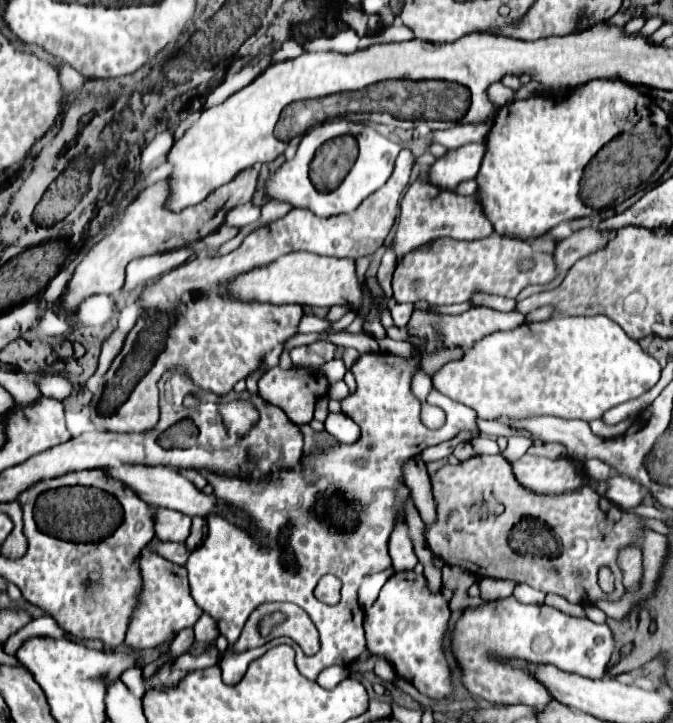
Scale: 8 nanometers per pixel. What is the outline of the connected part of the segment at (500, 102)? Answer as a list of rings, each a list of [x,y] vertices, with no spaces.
[[[494,82],[488,86],[488,98],[494,104],[494,108],[502,108],[504,104],[510,104],[514,100],[514,92],[502,82]]]

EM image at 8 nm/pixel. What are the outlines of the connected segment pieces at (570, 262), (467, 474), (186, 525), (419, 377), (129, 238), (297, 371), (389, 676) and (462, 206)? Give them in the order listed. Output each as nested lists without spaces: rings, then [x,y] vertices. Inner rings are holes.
[[[584,228],[584,230],[578,230],[574,232],[572,236],[564,238],[558,242],[556,246],[556,264],[560,264],[560,276],[556,276],[556,280],[552,280],[550,284],[544,284],[544,286],[526,286],[516,300],[524,300],[528,298],[530,294],[536,294],[536,292],[542,292],[542,290],[552,290],[556,288],[564,276],[568,274],[568,270],[584,256],[592,254],[592,252],[598,252],[600,248],[606,248],[608,242],[616,236],[616,230],[596,230],[596,228]]]
[[[502,454],[478,456],[458,466],[446,464],[432,476],[432,492],[438,508],[438,520],[436,524],[426,526],[426,538],[434,556],[438,556],[444,564],[466,568],[482,578],[488,576],[508,578],[518,584],[524,582],[544,594],[560,594],[574,604],[620,600],[626,590],[618,568],[618,556],[624,548],[640,548],[642,532],[648,530],[642,516],[622,510],[590,486],[584,486],[580,492],[568,492],[560,498],[540,498],[524,492],[524,488],[516,484],[510,464]],[[487,491],[491,491],[492,496],[505,506],[502,514],[491,518],[488,534],[480,536],[456,530],[446,522],[452,510],[470,507],[476,502],[484,505],[483,497]],[[604,564],[614,570],[614,594],[604,594],[598,586],[596,574]]]
[[[152,508],[152,518],[155,520],[155,533],[162,542],[184,542],[190,534],[192,518],[168,510],[168,508]]]
[[[416,370],[414,378],[412,378],[412,392],[414,392],[414,396],[420,398],[420,400],[426,400],[430,390],[432,390],[430,376],[424,370]]]
[[[248,168],[248,170],[240,172],[240,176],[236,176],[230,184],[224,184],[222,188],[216,188],[216,192],[212,192],[212,196],[208,196],[208,200],[204,200],[204,204],[196,204],[192,208],[186,208],[180,214],[172,214],[164,208],[166,192],[168,192],[168,180],[156,182],[154,186],[146,188],[126,208],[126,212],[118,218],[112,232],[106,234],[94,246],[90,246],[88,252],[82,256],[80,264],[76,266],[74,276],[70,278],[70,282],[66,286],[66,292],[58,298],[58,302],[54,306],[54,312],[58,316],[72,314],[80,308],[80,304],[86,298],[90,298],[94,294],[120,292],[122,286],[124,286],[126,264],[134,258],[184,248],[184,246],[190,246],[192,242],[208,236],[210,232],[214,232],[224,222],[228,210],[232,210],[234,206],[238,206],[242,202],[252,200],[252,194],[254,194],[254,188],[256,188],[256,178],[258,178],[258,170]]]
[[[276,366],[258,382],[258,392],[264,394],[264,400],[282,408],[294,424],[308,424],[312,420],[314,404],[326,390],[326,378],[320,372],[312,376],[306,368],[292,368],[286,372]]]
[[[378,660],[376,666],[374,666],[374,672],[376,672],[376,676],[378,676],[382,682],[388,682],[388,684],[394,682],[394,678],[396,678],[392,666],[390,666],[386,660]]]
[[[416,180],[414,184],[410,184],[408,192],[402,198],[402,214],[400,226],[394,236],[394,250],[398,256],[404,256],[412,248],[418,248],[436,238],[448,236],[454,240],[480,240],[490,236],[492,232],[492,222],[486,218],[478,194],[460,196],[434,184],[424,184]]]

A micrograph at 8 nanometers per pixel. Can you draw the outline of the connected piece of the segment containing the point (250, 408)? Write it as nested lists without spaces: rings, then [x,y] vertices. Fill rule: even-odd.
[[[234,398],[230,402],[222,402],[218,413],[226,426],[226,432],[234,434],[236,438],[242,438],[246,432],[250,432],[260,418],[256,406],[248,398]]]

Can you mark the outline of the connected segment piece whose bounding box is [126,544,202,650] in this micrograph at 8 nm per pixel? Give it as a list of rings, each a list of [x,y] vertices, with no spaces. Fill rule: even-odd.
[[[148,544],[140,556],[140,568],[142,568],[142,580],[144,580],[144,590],[140,600],[142,606],[140,606],[140,612],[136,612],[136,620],[132,628],[128,628],[128,636],[126,636],[126,644],[134,650],[156,648],[164,642],[174,640],[174,636],[182,628],[194,626],[194,622],[202,614],[202,608],[194,602],[190,594],[188,572],[184,566],[172,564],[164,556],[150,550],[150,544]]]

